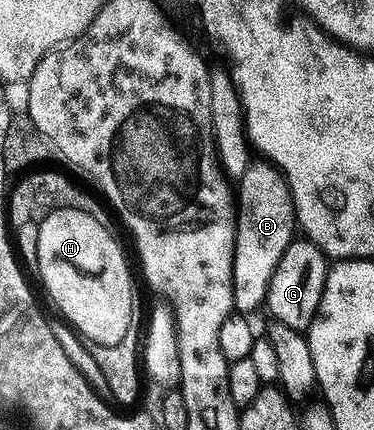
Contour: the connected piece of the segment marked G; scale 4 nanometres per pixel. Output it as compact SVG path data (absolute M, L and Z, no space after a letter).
M307 238L293 239L292 244L284 251L268 287L269 317L282 322L291 328L307 330L316 317L320 295L324 289L324 280L328 276L329 261L322 249Z

